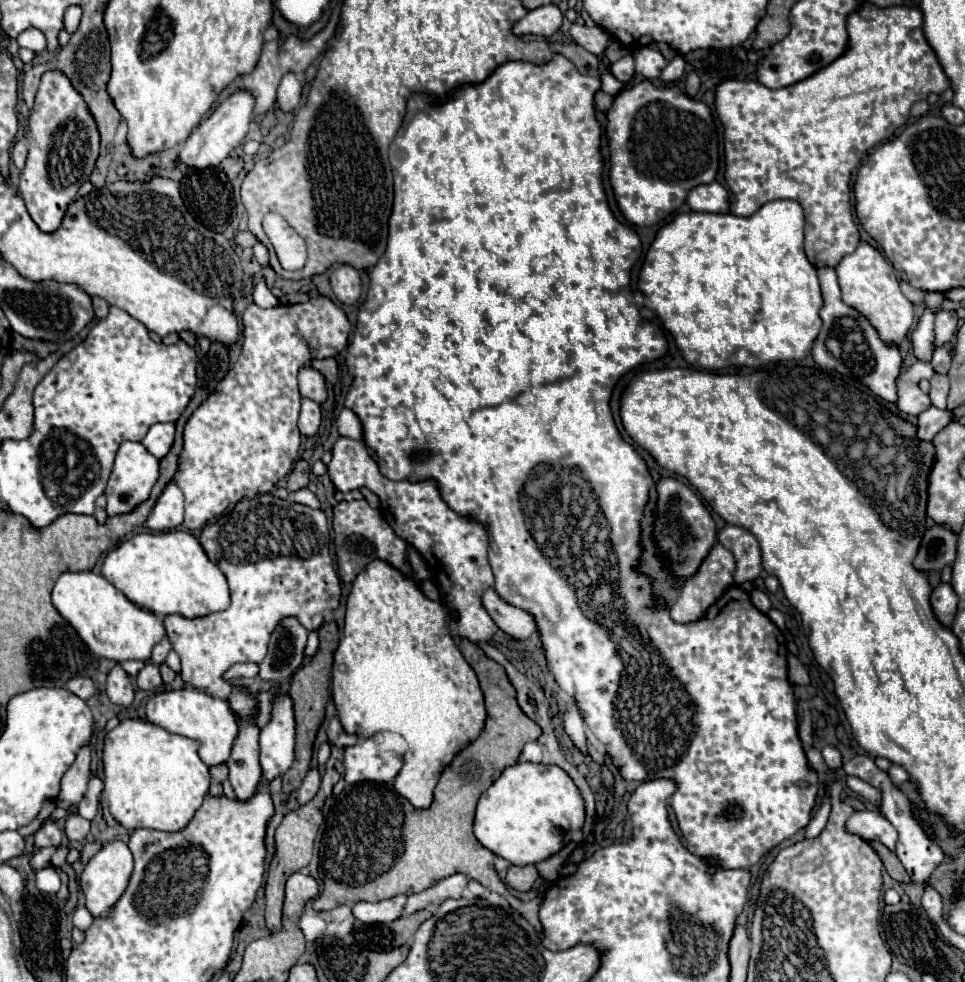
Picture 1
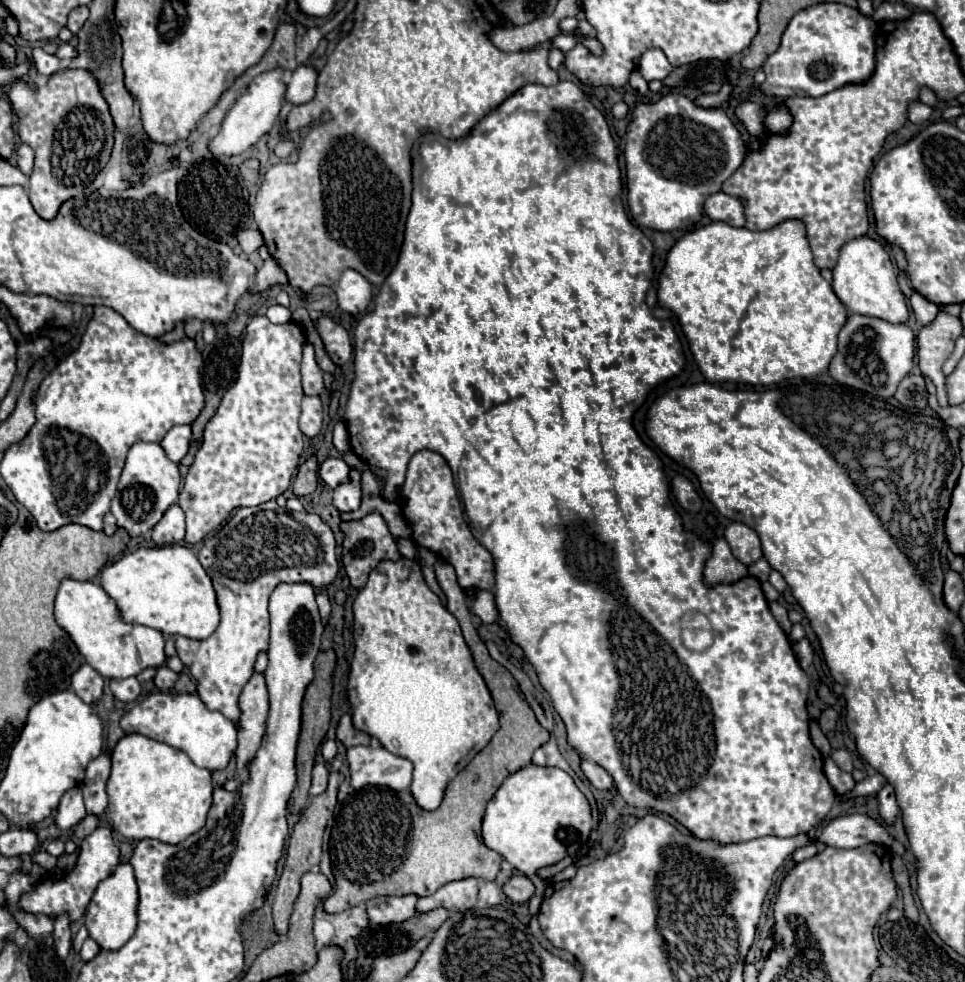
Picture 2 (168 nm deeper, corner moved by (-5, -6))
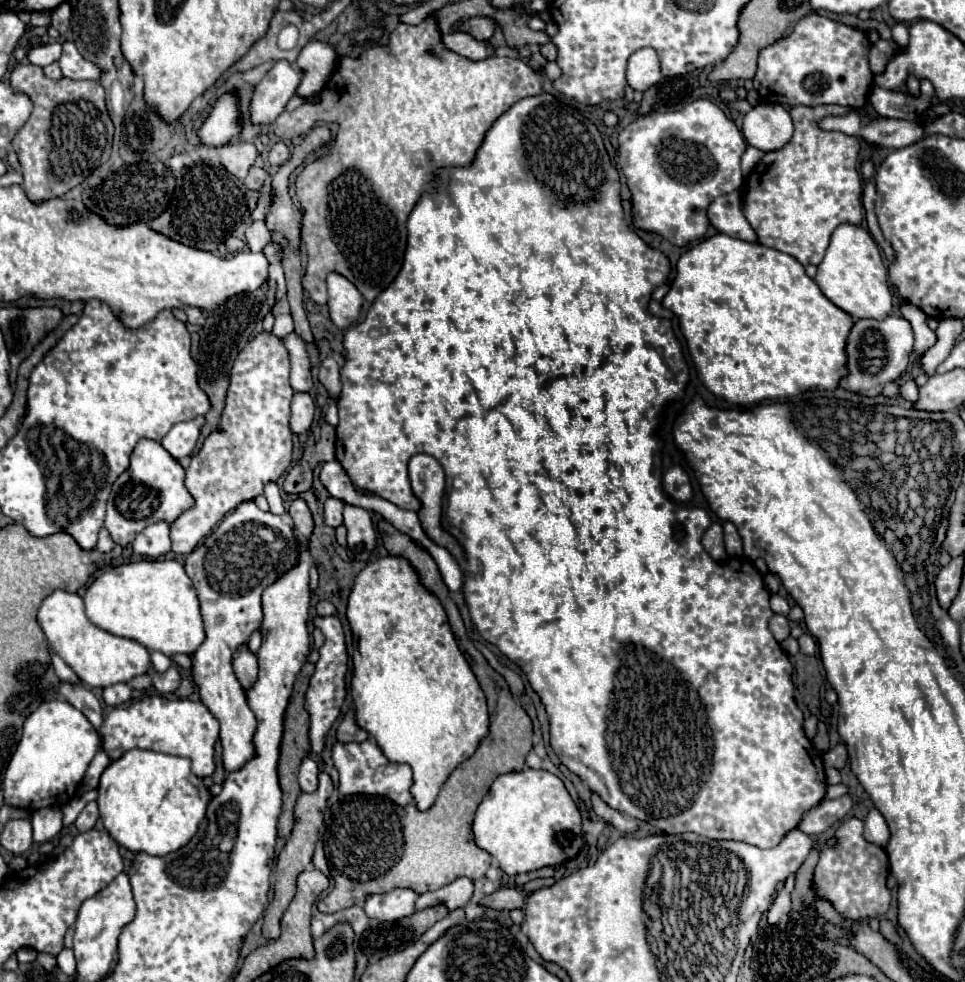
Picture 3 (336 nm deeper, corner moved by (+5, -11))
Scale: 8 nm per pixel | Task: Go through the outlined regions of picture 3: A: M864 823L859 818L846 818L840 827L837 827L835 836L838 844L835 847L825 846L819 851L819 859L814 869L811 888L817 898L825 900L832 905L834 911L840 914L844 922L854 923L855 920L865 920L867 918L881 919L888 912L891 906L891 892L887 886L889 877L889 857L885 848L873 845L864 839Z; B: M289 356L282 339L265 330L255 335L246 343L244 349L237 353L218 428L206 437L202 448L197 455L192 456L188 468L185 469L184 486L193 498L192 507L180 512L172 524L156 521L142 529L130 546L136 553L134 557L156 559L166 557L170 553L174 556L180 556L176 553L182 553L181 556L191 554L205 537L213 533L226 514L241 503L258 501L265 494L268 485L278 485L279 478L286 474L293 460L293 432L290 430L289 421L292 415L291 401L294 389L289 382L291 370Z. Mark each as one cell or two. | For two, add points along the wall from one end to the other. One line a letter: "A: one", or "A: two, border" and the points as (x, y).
A: one
B: two, border (170, 524), (170, 538), (171, 552)

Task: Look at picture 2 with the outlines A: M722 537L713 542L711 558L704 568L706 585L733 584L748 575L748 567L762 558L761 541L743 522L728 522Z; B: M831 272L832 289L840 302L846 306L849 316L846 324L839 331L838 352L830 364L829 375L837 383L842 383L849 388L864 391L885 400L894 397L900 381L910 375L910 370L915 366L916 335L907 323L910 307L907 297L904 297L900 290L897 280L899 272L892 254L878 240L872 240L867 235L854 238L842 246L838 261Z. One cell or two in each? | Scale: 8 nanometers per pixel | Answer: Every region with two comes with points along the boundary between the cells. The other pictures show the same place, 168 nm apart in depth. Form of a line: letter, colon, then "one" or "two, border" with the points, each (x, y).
A: two, border (723, 534), (723, 538), (727, 542), (731, 553), (747, 567)
B: two, border (849, 315), (860, 313), (883, 318), (892, 323), (906, 323)

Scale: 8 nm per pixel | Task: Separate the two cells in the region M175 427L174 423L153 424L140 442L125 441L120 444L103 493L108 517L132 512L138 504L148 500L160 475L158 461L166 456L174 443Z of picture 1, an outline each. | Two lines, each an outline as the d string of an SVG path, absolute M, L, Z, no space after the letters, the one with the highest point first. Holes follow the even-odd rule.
M157 423L149 427L147 434L141 439L141 444L144 444L145 449L149 454L156 457L159 461L164 458L172 448L174 443L175 428L174 423Z
M141 441L122 442L116 453L111 475L103 493L106 497L106 512L108 517L132 512L138 504L141 504L144 500L148 500L159 475L159 462L156 460L156 457L147 452Z

